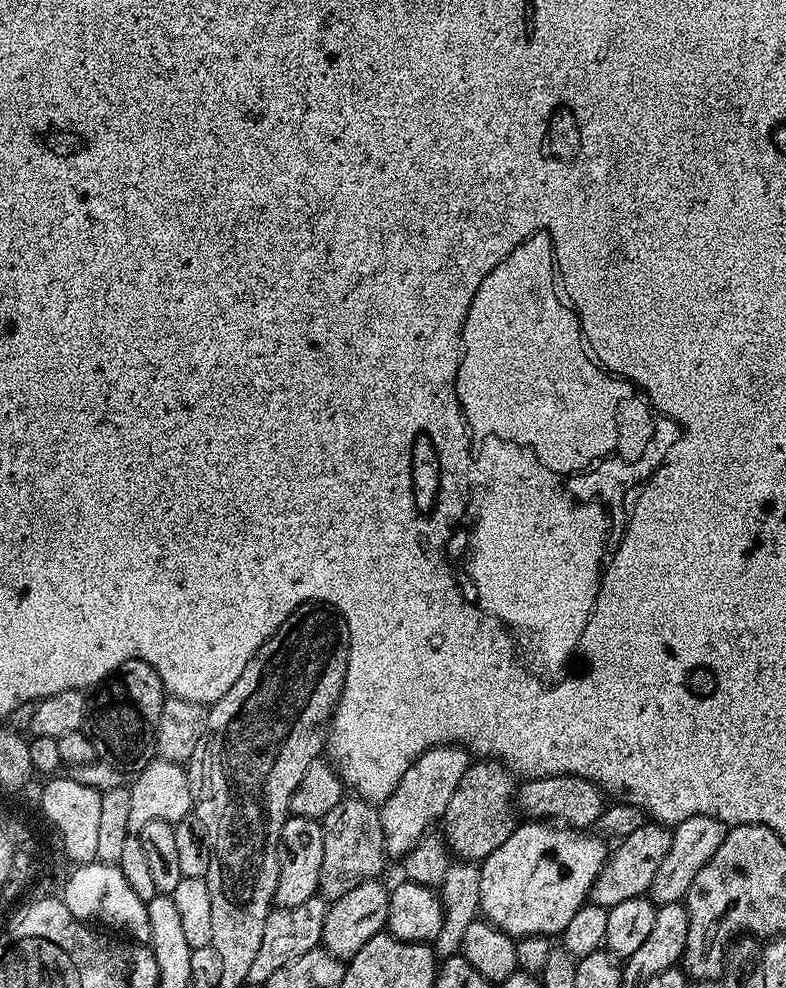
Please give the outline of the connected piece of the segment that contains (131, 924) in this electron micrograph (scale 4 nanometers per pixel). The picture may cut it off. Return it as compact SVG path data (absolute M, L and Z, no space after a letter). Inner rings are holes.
M99 862L79 865L62 887L62 899L70 914L74 914L79 920L95 922L97 925L105 924L100 925L105 929L117 928L120 931L117 933L136 942L148 942L152 939L148 905L142 898L138 898L138 894L134 894L130 882L126 882L117 865Z

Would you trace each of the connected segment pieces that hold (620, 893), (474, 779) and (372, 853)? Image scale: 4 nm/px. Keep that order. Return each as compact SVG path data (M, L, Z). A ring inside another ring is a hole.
M648 820L632 834L623 837L605 860L598 878L592 884L591 903L604 909L618 906L618 902L626 902L626 898L645 895L654 882L654 874L672 844L673 831L663 824Z
M480 758L469 763L462 782L450 798L442 817L442 835L451 851L456 852L461 861L482 862L518 827L517 813L514 811L514 797L518 784L511 772L491 758ZM512 808L513 812L512 813ZM516 815L516 816L515 816Z
M359 798L348 799L340 799L338 806L322 817L324 841L318 892L328 902L350 894L350 890L362 882L379 877L386 861L384 831L377 805Z

